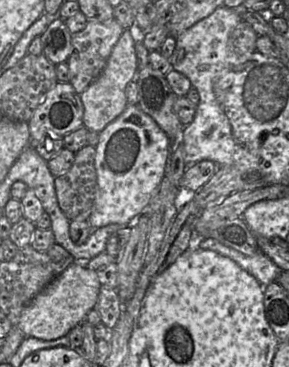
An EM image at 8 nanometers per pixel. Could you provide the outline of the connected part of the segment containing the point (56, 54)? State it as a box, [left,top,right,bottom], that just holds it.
[41,16,72,65]

